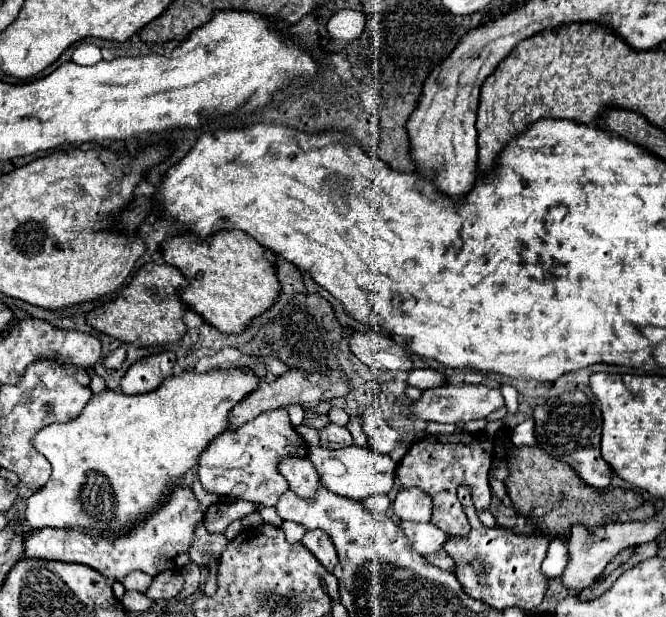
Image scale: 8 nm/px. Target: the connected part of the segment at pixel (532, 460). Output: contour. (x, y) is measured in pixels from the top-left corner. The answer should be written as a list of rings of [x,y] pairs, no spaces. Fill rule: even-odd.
[[[538,447],[510,449],[504,455],[504,459],[508,463],[508,477],[504,485],[516,511],[536,519],[538,529],[550,539],[554,535],[562,535],[568,539],[572,523],[582,523],[586,527],[592,527],[592,525],[618,521],[626,511],[638,509],[644,503],[644,499],[630,489],[598,491],[586,487],[580,479],[576,479],[578,475],[568,465],[558,463],[554,457],[546,455]]]

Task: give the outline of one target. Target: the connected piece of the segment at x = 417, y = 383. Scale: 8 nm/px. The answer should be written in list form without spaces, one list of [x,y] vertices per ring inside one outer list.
[[[412,369],[408,377],[408,385],[414,385],[418,389],[430,389],[430,387],[440,387],[446,385],[446,377],[440,371],[434,369]]]

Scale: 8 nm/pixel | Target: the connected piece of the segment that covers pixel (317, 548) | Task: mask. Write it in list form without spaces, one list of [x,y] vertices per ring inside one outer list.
[[[320,529],[306,531],[306,535],[302,537],[302,545],[308,547],[328,571],[334,571],[334,567],[338,563],[338,555],[336,555],[332,539],[324,531],[320,531]]]

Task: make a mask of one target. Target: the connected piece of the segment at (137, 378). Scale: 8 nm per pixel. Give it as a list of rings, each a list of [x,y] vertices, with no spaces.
[[[162,351],[136,361],[122,377],[122,393],[150,393],[160,387],[160,383],[172,375],[176,363],[174,351]]]

